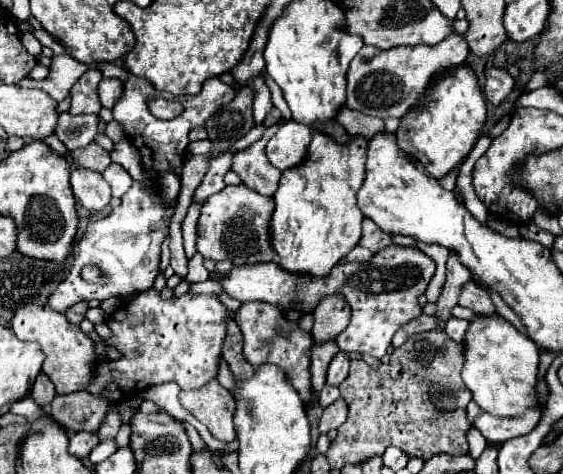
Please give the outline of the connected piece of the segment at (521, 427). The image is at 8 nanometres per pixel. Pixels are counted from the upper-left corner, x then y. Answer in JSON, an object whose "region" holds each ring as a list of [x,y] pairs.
{"region":[[[540,408],[524,412],[518,418],[496,418],[482,412],[480,416],[474,418],[474,428],[478,428],[488,442],[506,442],[510,438],[528,434],[538,424],[538,418]]]}

